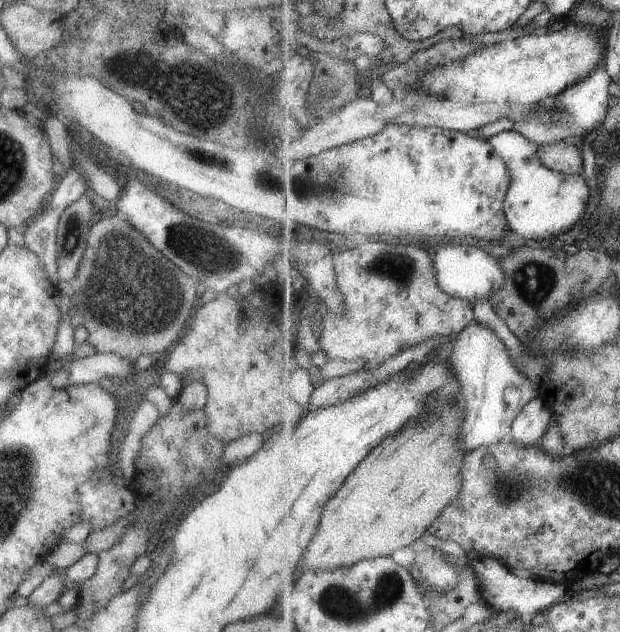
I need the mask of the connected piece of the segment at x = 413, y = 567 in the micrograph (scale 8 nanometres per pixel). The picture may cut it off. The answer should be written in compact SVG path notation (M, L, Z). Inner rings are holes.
M421 540L415 541L409 547L403 547L403 549L395 551L391 557L397 563L412 571L423 591L450 592L458 584L460 573L458 572L458 568L448 559L448 554L424 545Z

